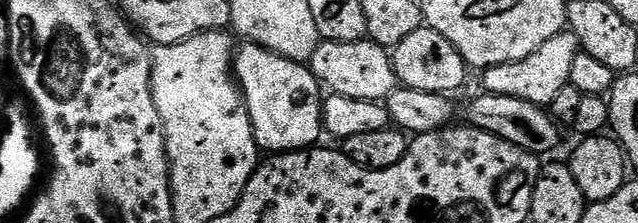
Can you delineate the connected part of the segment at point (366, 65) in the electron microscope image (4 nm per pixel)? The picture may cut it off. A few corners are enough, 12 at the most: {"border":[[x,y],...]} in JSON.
{"border":[[369,39],[319,40],[308,64],[331,94],[385,102],[400,85]]}

